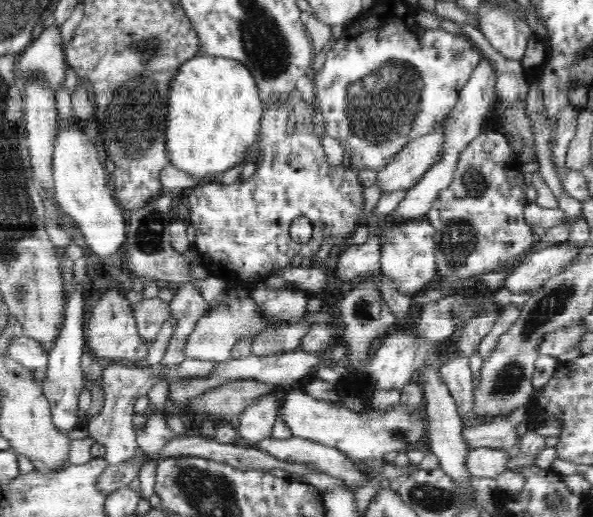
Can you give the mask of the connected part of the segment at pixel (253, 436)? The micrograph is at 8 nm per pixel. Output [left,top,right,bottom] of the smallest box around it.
[238,394,280,444]

